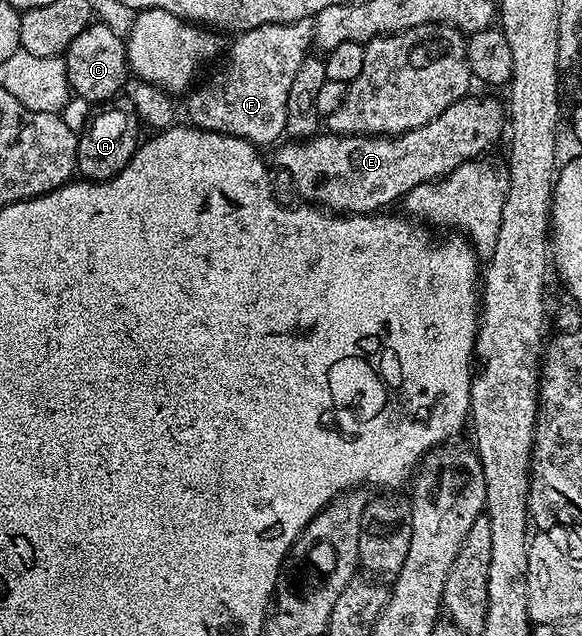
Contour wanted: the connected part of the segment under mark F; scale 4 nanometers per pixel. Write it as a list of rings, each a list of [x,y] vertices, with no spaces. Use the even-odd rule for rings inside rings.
[[[310,19],[271,23],[236,34],[229,54],[228,49],[224,54],[221,70],[188,94],[190,97],[185,101],[188,124],[212,133],[235,135],[258,147],[280,142],[286,136],[287,90],[295,80],[295,71],[299,71],[310,52],[312,39]]]

